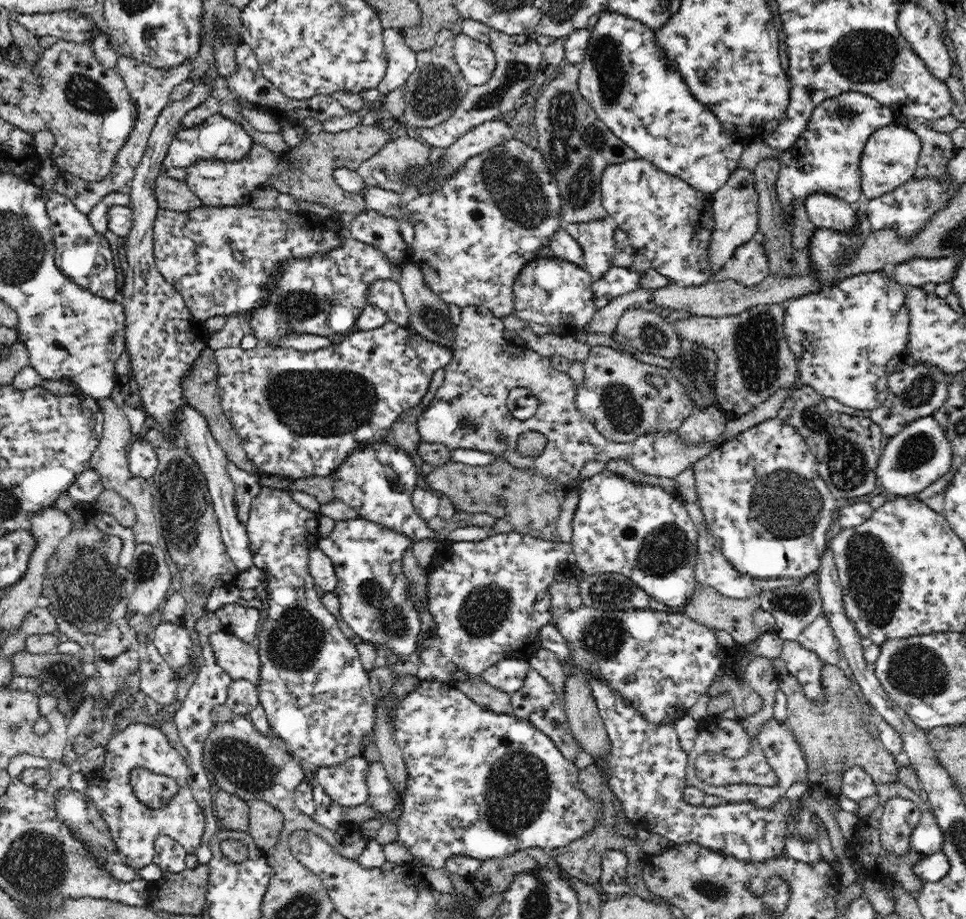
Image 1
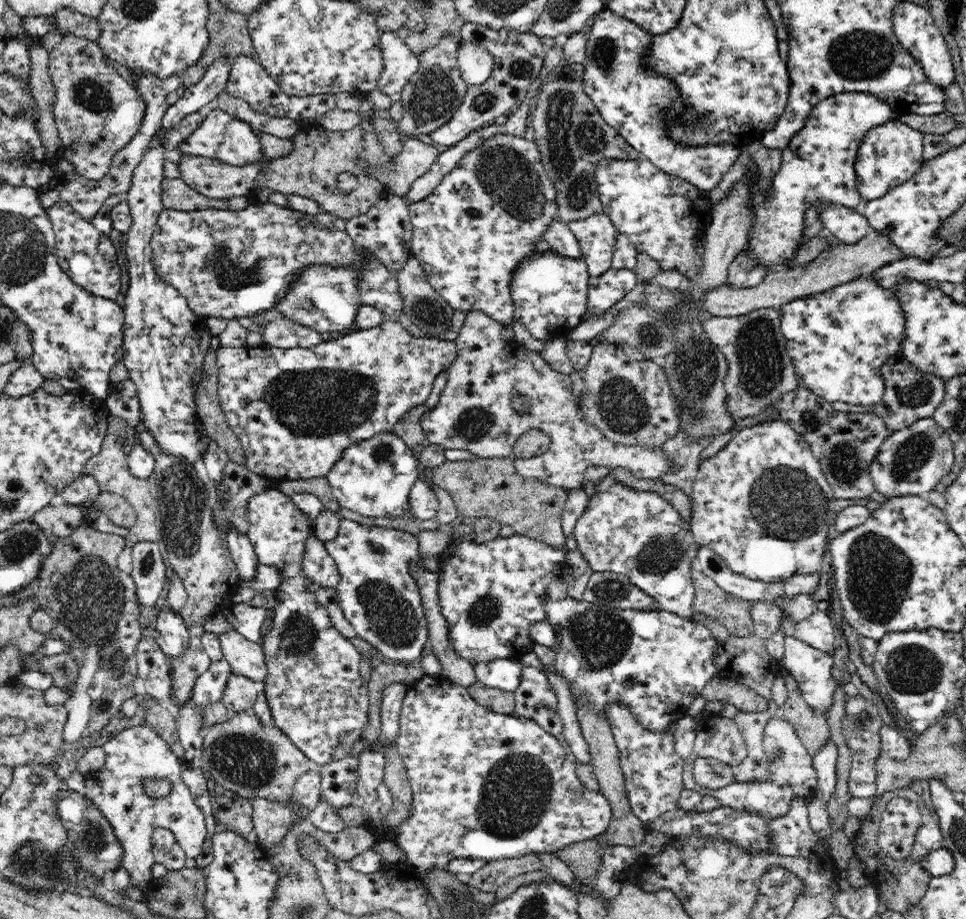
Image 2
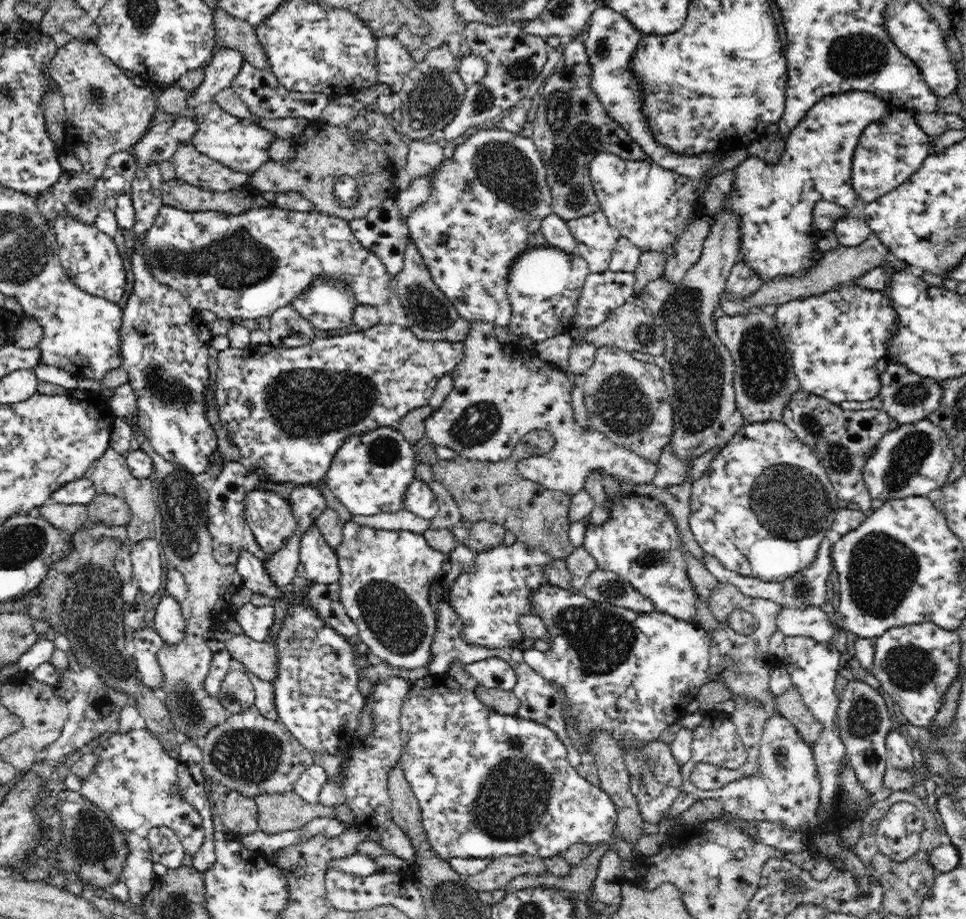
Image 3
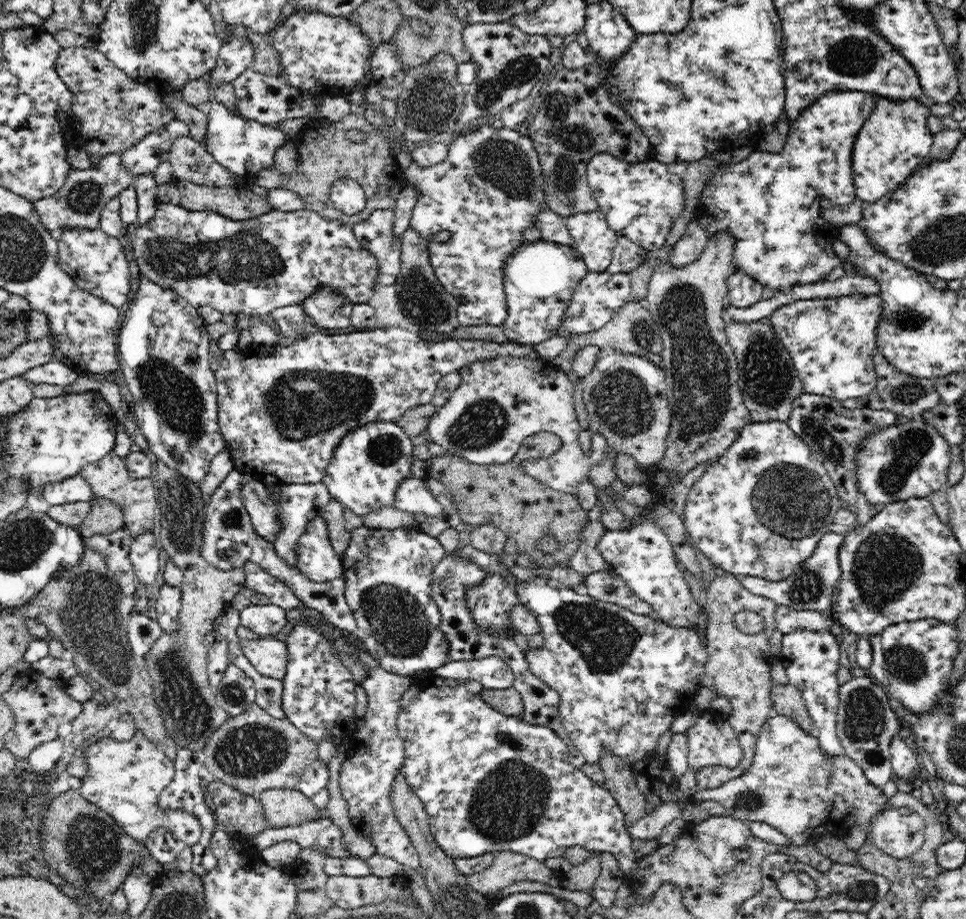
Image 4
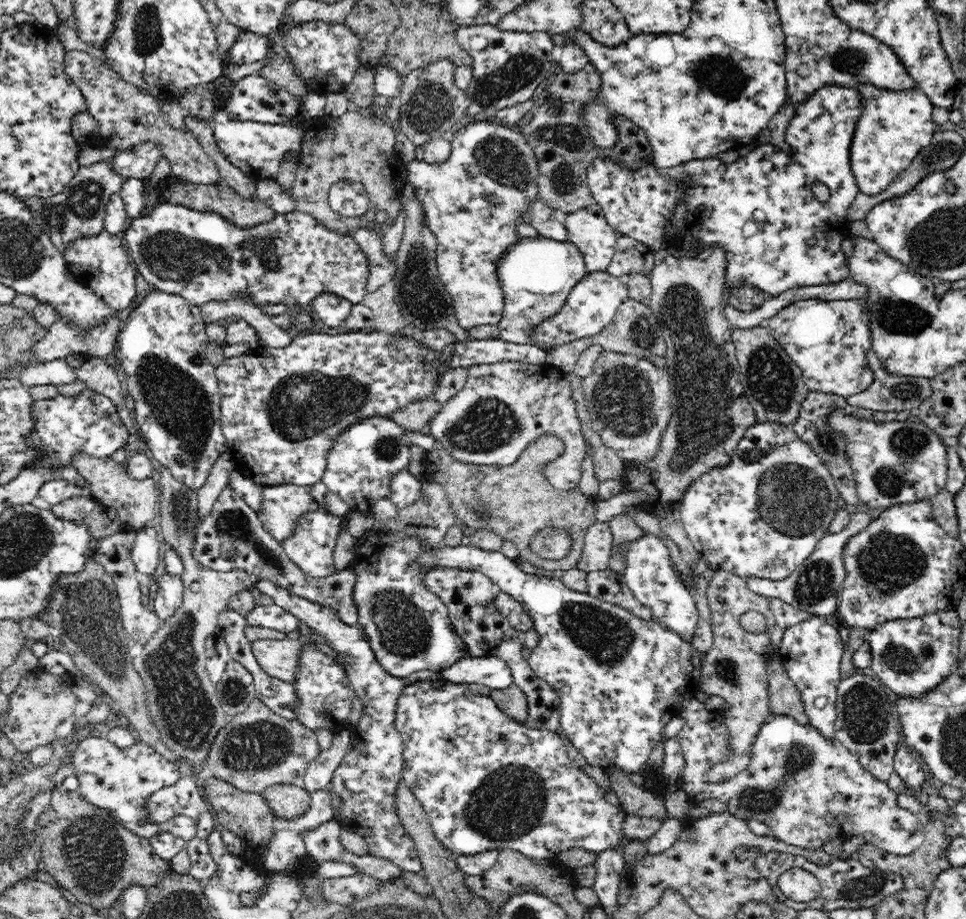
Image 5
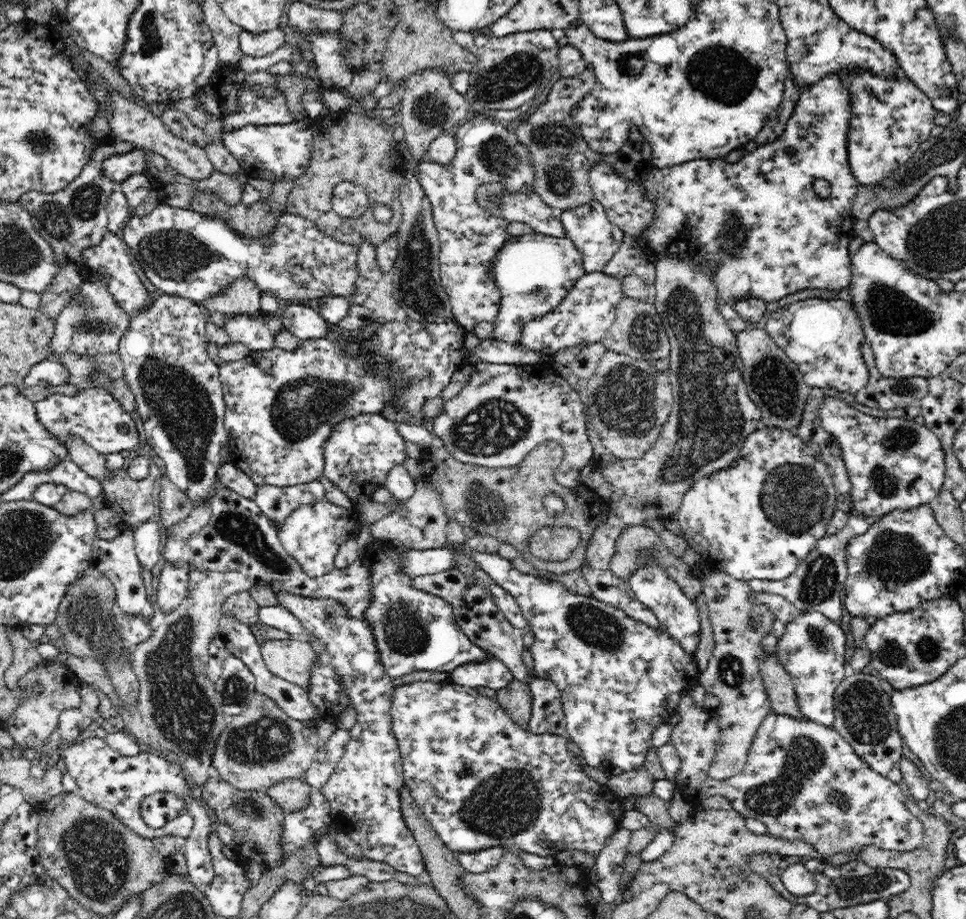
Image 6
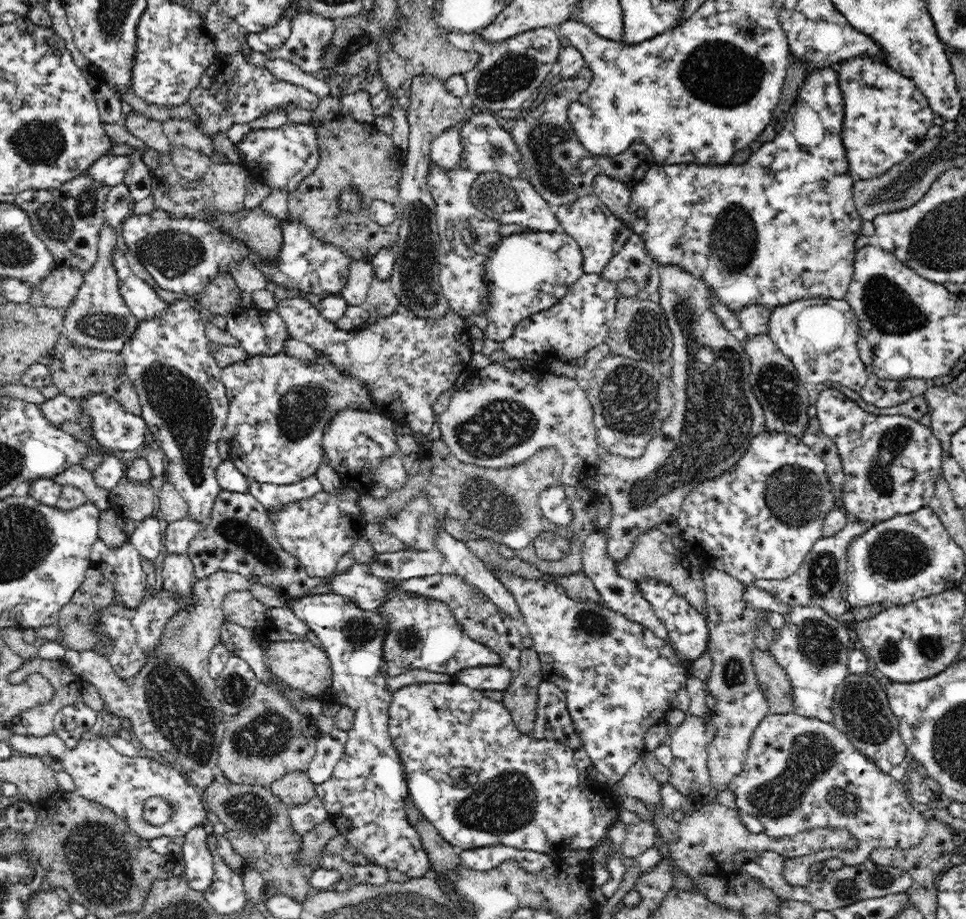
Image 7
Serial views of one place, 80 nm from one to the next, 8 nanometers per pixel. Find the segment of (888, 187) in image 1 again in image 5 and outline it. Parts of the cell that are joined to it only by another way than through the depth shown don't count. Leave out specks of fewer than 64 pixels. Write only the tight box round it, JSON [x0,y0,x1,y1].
[850,84,935,196]

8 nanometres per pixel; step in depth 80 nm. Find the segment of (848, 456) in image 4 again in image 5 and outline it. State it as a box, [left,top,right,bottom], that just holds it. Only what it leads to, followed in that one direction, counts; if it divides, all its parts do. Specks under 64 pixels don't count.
[746,392,911,619]

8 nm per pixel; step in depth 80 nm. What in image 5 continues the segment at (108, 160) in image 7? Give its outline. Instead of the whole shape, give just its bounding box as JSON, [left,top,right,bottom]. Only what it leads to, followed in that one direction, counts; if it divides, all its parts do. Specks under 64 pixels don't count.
[111,141,163,180]

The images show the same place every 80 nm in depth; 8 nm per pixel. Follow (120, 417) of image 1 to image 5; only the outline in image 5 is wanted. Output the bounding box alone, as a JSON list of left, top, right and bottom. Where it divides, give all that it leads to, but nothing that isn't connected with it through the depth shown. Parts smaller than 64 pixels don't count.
[71,452,159,530]

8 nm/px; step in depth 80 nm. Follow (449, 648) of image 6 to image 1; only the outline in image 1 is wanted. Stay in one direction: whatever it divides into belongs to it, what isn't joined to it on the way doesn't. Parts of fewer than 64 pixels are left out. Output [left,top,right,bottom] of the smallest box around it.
[317,517,420,656]

